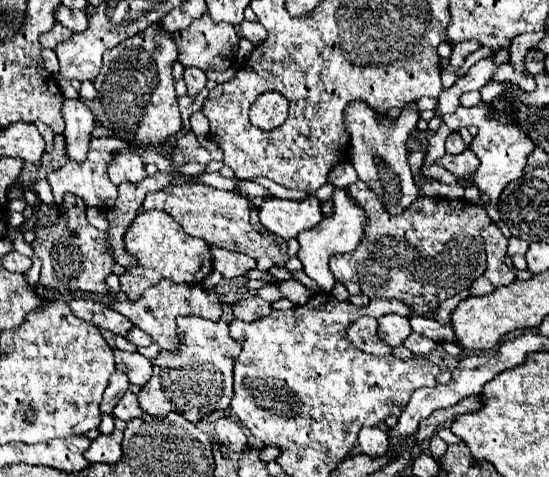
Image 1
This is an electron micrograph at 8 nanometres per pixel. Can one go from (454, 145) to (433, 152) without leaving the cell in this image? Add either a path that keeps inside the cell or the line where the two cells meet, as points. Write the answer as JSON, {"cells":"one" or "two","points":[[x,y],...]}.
{"cells":"two","points":[[446,153],[445,143],[448,139],[448,136],[451,134],[451,131]]}

